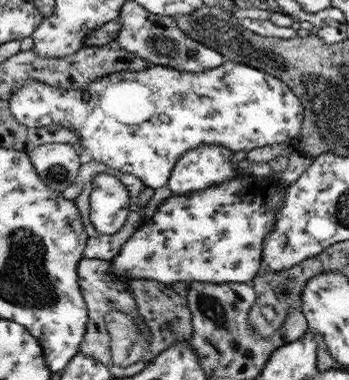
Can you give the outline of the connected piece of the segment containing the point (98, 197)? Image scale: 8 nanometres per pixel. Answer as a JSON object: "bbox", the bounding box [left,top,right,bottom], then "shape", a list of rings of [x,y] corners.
{"bbox":[89,173,129,235],"shape":[[[97,173],[92,178],[89,220],[102,235],[116,233],[129,214],[129,191],[113,175]]]}

